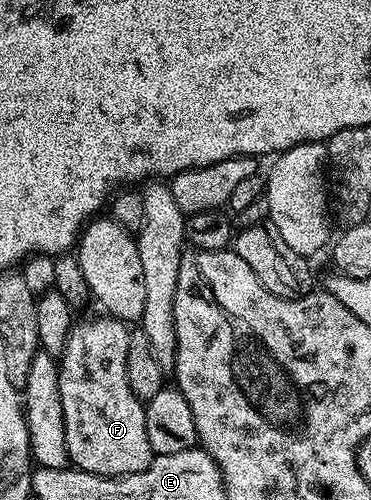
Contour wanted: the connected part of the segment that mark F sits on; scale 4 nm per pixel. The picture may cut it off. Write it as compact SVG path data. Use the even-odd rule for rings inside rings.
M97 315L83 325L75 324L64 347L58 367L60 403L64 403L64 439L68 443L70 465L101 477L123 477L144 471L155 458L148 443L146 407L128 383L126 360L131 330L127 322L109 315Z

